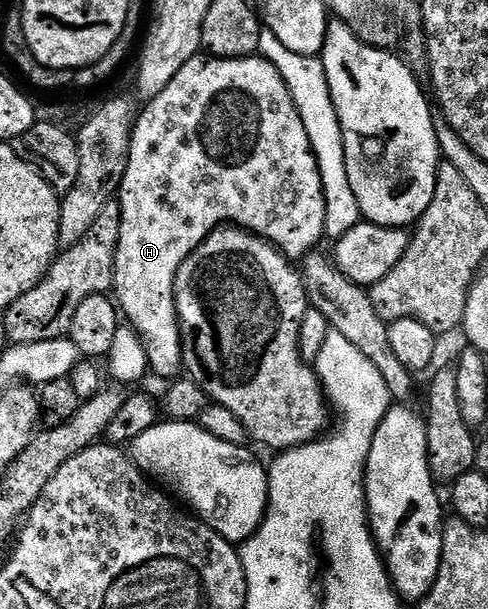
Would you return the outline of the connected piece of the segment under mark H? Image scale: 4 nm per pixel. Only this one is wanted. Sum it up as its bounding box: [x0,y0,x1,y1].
[113,56,327,380]

